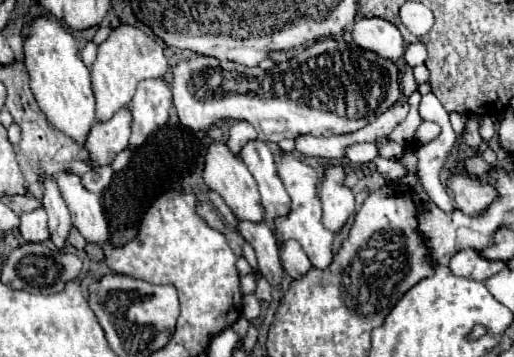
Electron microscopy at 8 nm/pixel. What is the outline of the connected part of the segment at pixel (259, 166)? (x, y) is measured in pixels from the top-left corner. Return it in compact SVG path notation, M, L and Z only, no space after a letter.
M253 139L241 147L239 155L259 185L259 193L265 209L265 223L275 231L275 225L271 225L271 221L287 213L289 197L287 191L283 189L283 183L279 181L279 175L275 173L271 147L261 139Z

